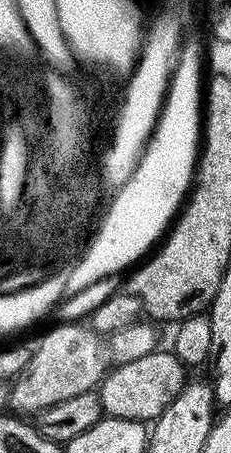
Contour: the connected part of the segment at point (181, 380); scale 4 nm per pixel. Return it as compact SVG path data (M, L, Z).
M154 352L139 360L114 365L104 375L99 386L101 409L111 418L129 418L132 422L149 424L156 420L165 408L186 388L185 363L172 352Z

